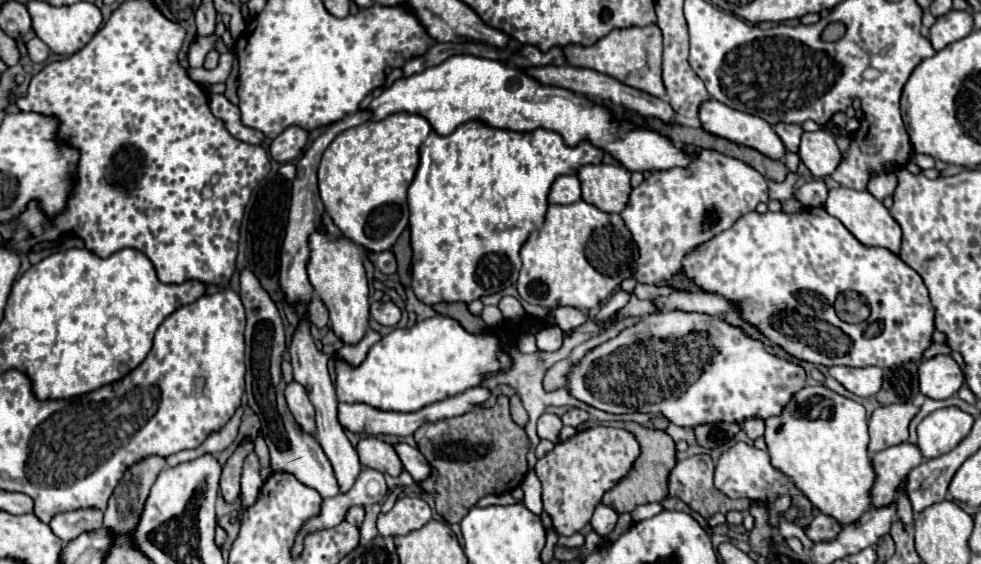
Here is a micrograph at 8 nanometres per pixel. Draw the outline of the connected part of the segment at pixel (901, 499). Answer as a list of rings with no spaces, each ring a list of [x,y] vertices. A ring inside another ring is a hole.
[[[905,483],[899,487],[899,497],[897,497],[897,519],[901,519],[905,527],[911,527],[911,523],[913,523],[911,503],[909,503],[909,499],[905,497]]]

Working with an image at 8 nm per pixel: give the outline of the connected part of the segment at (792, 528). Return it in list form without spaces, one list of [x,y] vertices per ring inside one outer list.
[[[783,515],[779,519],[779,532],[784,538],[797,537],[805,548],[812,545],[812,541],[805,535],[797,524],[788,522]]]

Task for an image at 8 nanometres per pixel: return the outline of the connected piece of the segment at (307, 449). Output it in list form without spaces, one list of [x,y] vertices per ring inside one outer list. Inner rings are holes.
[[[241,269],[239,279],[241,279],[239,295],[245,301],[243,305],[247,311],[247,329],[245,329],[247,407],[251,407],[257,413],[257,417],[261,419],[263,435],[265,435],[269,455],[271,455],[271,469],[293,473],[301,483],[317,489],[323,499],[335,497],[339,493],[339,489],[337,489],[337,479],[333,477],[333,467],[329,465],[329,459],[325,457],[321,445],[311,435],[301,431],[301,427],[295,423],[289,407],[285,405],[285,381],[281,375],[281,361],[285,357],[287,343],[285,343],[285,329],[283,329],[281,315],[251,269]]]

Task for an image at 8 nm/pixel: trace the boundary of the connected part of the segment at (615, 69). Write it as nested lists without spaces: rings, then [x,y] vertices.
[[[657,25],[649,27],[629,27],[629,29],[615,29],[609,35],[605,35],[601,41],[597,41],[591,47],[581,45],[567,45],[563,49],[565,59],[573,67],[581,69],[593,69],[599,73],[605,73],[629,87],[641,89],[653,97],[663,97],[665,87],[661,81],[661,31]]]

